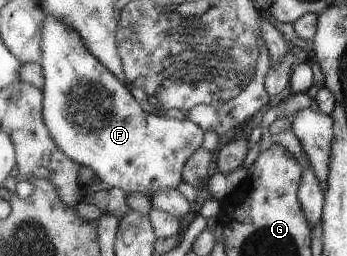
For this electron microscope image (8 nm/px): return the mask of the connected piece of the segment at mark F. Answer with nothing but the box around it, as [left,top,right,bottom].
[39,16,205,200]

